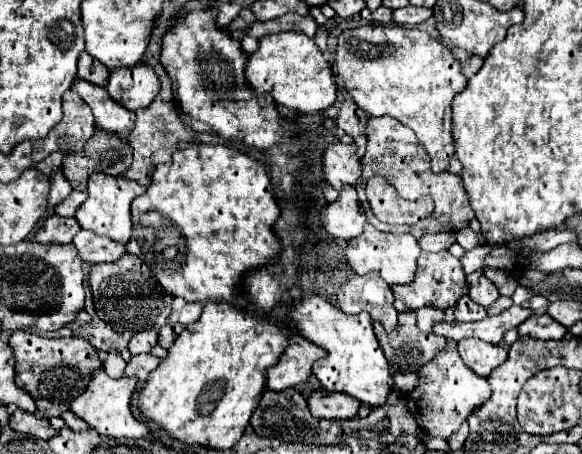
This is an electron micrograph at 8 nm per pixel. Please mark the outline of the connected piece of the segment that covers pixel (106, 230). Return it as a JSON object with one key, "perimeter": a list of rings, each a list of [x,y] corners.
{"perimeter":[[[93,172],[89,176],[89,184],[87,184],[87,200],[77,208],[75,218],[81,224],[81,228],[85,230],[93,230],[97,234],[109,236],[115,242],[127,244],[127,240],[131,238],[131,212],[129,206],[133,202],[133,198],[141,192],[141,188],[127,180],[125,176],[107,176],[101,172]]]}

